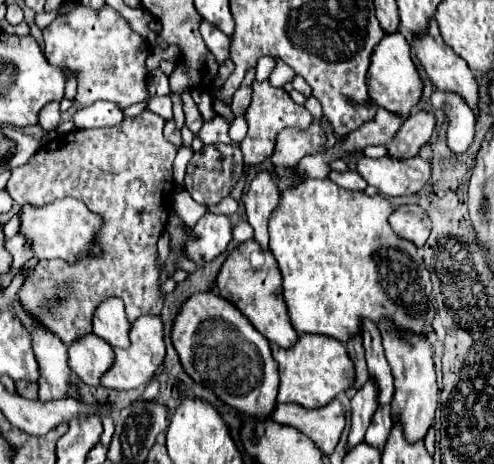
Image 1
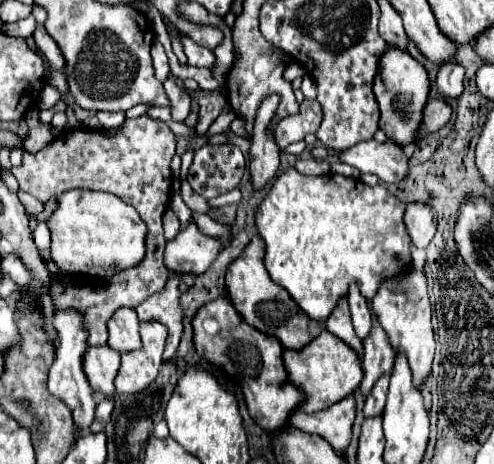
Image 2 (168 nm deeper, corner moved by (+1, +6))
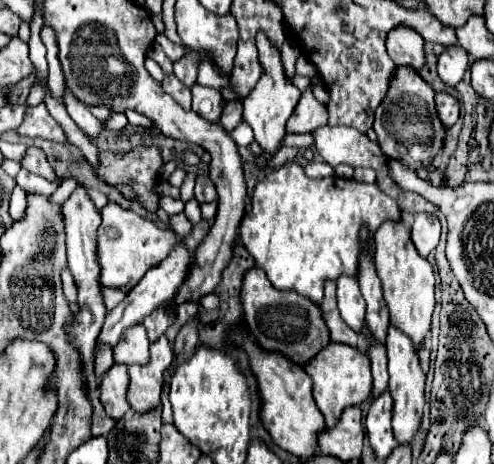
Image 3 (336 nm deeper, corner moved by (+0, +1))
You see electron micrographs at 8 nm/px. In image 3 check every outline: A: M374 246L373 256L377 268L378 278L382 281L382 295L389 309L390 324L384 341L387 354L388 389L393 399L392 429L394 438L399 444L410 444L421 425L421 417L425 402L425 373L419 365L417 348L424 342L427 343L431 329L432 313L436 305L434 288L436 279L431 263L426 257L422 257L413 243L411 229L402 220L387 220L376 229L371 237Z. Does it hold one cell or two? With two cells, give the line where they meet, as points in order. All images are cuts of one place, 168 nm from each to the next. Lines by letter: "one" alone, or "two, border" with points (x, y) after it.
A: two, border (390, 324), (392, 323), (404, 332), (412, 340), (416, 348)

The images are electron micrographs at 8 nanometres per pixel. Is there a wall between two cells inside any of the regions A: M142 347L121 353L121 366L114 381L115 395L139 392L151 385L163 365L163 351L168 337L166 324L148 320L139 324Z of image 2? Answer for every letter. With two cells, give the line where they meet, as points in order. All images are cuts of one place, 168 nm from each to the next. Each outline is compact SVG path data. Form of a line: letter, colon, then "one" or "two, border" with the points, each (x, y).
A: one

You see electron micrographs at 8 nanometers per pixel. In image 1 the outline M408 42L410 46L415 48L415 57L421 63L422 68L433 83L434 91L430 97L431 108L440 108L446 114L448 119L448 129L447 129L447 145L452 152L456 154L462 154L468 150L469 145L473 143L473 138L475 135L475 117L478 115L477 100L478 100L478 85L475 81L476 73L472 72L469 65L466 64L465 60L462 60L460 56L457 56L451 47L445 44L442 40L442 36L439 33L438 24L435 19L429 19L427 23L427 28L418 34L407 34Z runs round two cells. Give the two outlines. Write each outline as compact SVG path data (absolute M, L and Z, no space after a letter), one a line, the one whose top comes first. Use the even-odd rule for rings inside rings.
M429 19L427 28L418 34L407 34L410 46L415 48L415 57L421 63L422 68L433 83L434 89L456 92L466 100L468 106L478 115L478 85L475 81L476 73L472 72L469 65L460 56L457 56L451 47L445 44L439 33L435 19Z
M434 89L430 97L431 108L440 108L448 119L447 145L452 152L462 154L473 143L475 113L466 100L456 92Z

